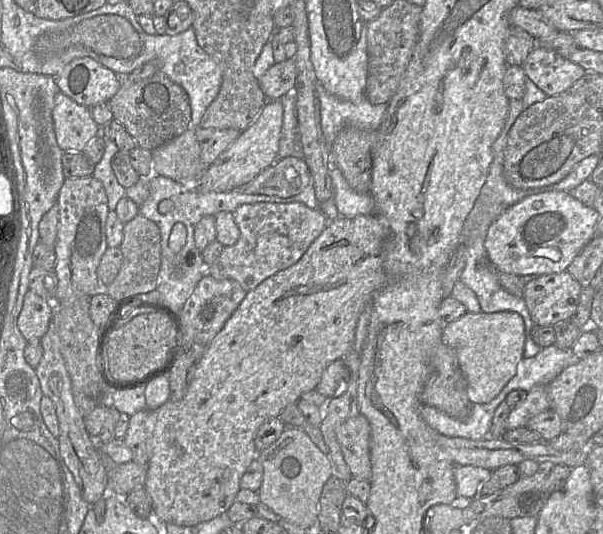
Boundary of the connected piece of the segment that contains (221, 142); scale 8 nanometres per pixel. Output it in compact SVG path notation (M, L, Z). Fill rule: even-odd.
M195 127L195 131L197 140L201 147L201 158L207 165L213 163L241 133L241 131L234 128L203 129L201 127Z

